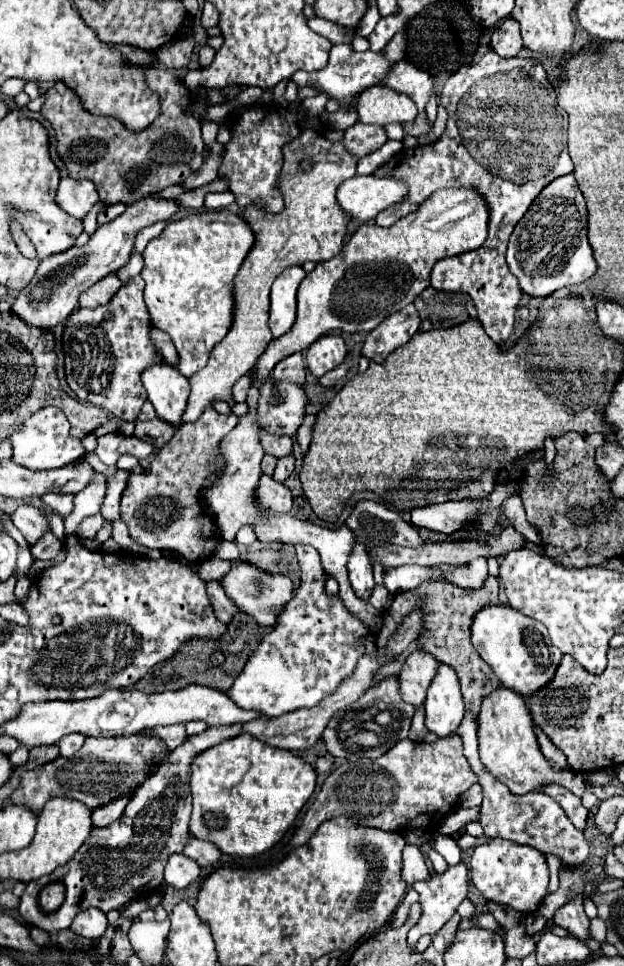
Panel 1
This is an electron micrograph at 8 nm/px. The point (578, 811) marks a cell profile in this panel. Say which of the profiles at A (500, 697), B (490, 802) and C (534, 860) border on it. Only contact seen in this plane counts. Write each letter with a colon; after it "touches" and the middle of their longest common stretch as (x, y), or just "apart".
A: touches (562, 787)
B: touches (563, 810)
C: apart

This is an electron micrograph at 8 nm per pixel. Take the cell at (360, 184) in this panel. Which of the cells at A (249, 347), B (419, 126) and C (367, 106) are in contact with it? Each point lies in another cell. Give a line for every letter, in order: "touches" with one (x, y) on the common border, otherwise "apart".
A: touches (338, 200)
B: apart
C: apart

